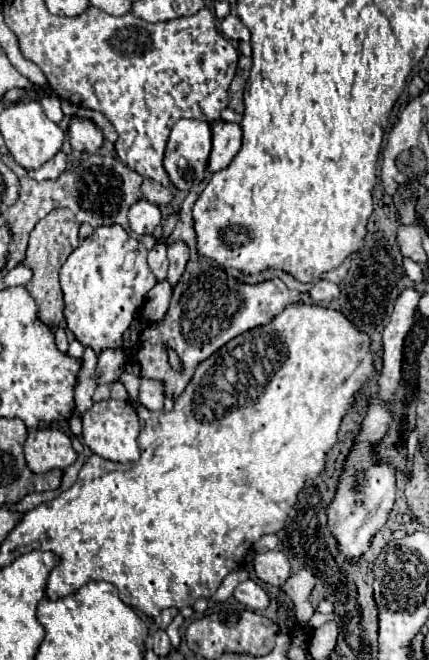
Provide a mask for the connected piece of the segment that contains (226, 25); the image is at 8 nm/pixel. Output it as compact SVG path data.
M228 14L224 20L222 20L222 34L230 40L236 40L236 42L250 42L250 32L248 28L242 24L242 20L234 14Z

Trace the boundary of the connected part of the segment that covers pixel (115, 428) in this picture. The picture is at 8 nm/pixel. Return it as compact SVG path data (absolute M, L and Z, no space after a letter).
M104 400L96 402L90 410L86 410L84 418L84 432L82 432L82 442L98 456L114 462L134 462L140 458L138 450L138 432L140 432L140 422L136 416L136 410L128 402L120 400Z

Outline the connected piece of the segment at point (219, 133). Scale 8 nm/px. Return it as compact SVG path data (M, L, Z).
M218 120L212 124L212 152L208 158L208 170L224 170L242 146L242 130L238 124Z

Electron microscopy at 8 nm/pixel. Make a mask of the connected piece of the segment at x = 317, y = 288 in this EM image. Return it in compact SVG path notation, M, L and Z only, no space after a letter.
M318 280L308 292L308 296L314 302L330 302L330 300L338 298L338 294L340 294L338 286L334 282L328 282L328 280Z

